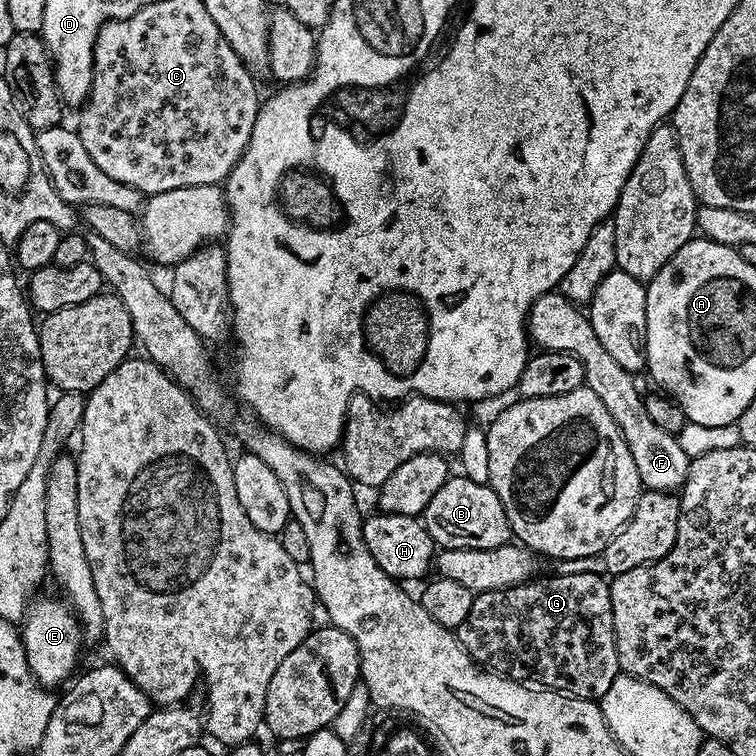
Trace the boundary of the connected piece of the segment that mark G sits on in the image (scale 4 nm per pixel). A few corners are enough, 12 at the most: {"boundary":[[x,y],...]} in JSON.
{"boundary":[[609,581],[475,593],[456,640],[509,680],[599,701],[620,672]]}

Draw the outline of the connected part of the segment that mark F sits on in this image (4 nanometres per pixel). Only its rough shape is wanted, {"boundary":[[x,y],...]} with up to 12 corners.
{"boundary":[[553,290],[532,303],[537,349],[569,352],[620,427],[641,485],[675,493],[689,456],[650,418],[637,377]]}

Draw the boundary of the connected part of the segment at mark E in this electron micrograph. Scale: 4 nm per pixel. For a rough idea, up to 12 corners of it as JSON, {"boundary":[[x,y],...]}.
{"boundary":[[33,599],[22,621],[39,684],[77,671],[80,624],[63,599]]}

